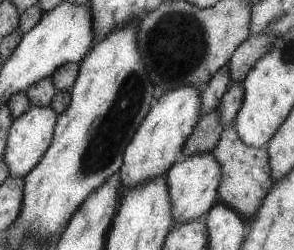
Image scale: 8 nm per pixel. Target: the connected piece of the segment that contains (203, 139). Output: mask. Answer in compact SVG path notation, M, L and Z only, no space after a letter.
M219 109L202 116L193 134L189 137L189 141L186 142L182 157L189 158L196 154L213 153L224 131L225 127L221 122Z

